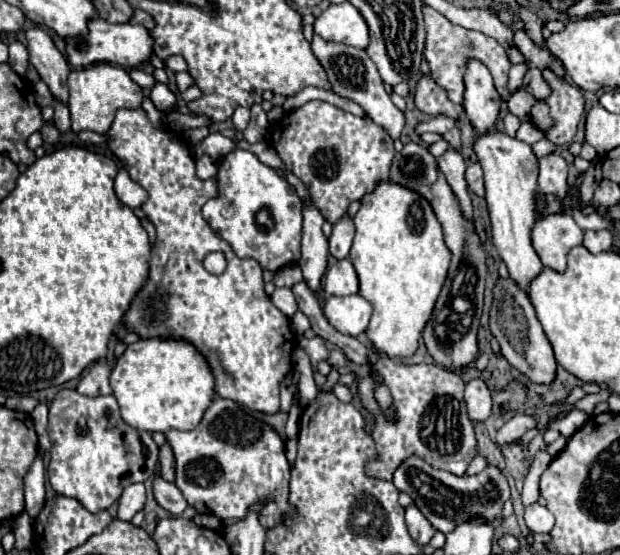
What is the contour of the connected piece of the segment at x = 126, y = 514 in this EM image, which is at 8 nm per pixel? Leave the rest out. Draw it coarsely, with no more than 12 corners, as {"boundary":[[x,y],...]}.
{"boundary":[[144,484],[126,486],[116,518],[130,522],[144,508]]}

